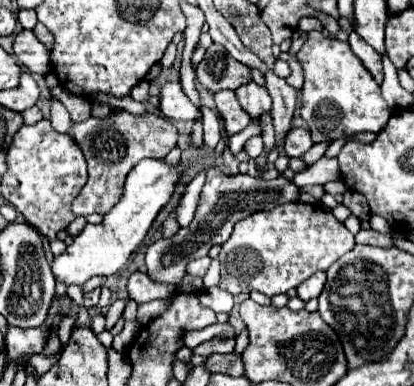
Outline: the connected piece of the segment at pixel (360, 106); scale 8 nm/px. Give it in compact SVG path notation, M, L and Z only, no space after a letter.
M312 31L304 47L298 51L298 59L304 67L300 115L308 123L314 143L350 139L352 135L366 131L380 133L386 127L392 109L384 101L380 85L352 53L348 43L324 37L320 31Z

